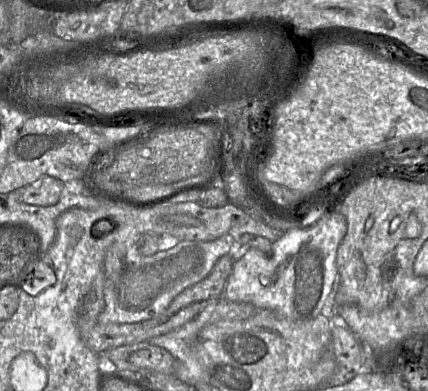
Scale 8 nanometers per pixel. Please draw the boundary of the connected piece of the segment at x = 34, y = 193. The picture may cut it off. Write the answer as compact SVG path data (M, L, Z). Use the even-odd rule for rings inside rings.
M44 176L35 182L17 189L17 198L30 205L50 206L56 204L65 183L57 178Z

